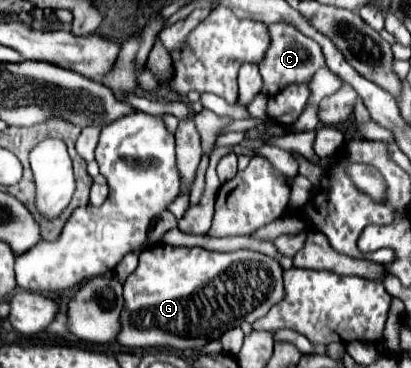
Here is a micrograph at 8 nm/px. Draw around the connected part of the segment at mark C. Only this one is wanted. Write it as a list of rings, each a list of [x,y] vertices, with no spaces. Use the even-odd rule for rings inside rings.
[[[286,23],[270,25],[270,37],[272,37],[270,49],[266,51],[264,61],[260,63],[260,73],[264,79],[264,87],[262,87],[264,95],[272,97],[280,89],[284,89],[284,85],[290,85],[290,83],[308,83],[312,81],[312,73],[316,73],[320,65],[326,65],[320,45],[308,39],[306,35],[302,35],[292,25],[286,25]]]

